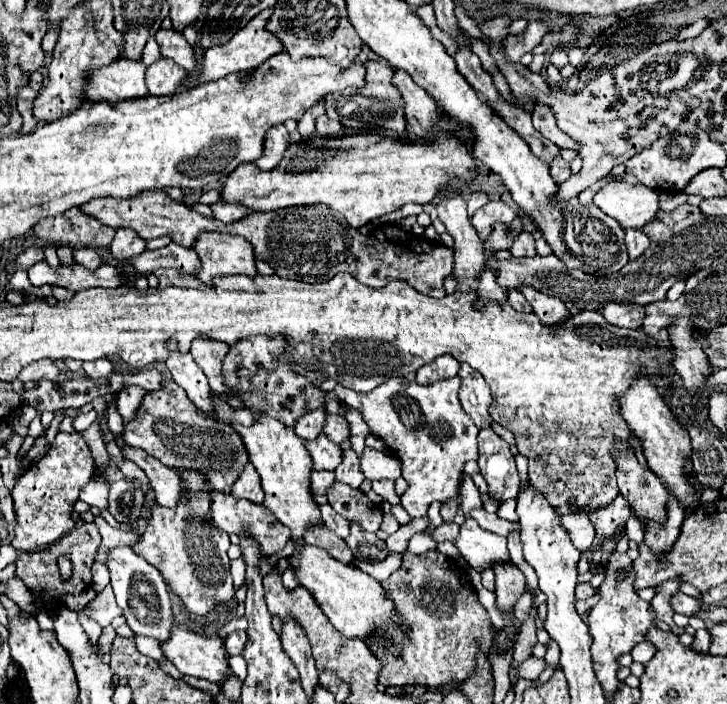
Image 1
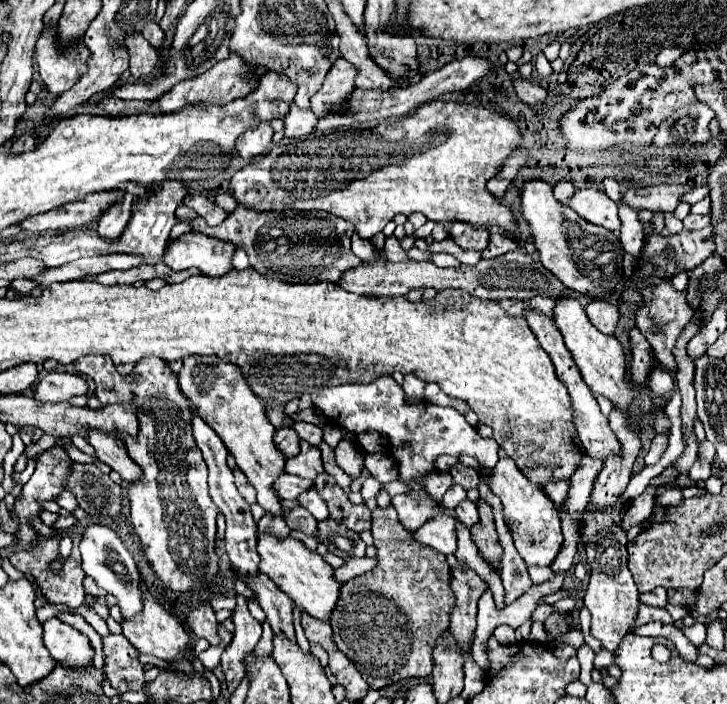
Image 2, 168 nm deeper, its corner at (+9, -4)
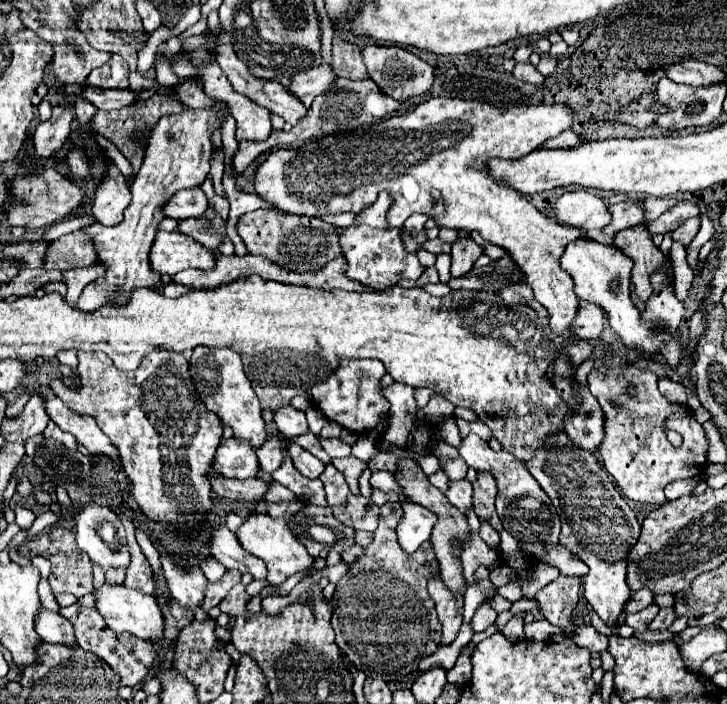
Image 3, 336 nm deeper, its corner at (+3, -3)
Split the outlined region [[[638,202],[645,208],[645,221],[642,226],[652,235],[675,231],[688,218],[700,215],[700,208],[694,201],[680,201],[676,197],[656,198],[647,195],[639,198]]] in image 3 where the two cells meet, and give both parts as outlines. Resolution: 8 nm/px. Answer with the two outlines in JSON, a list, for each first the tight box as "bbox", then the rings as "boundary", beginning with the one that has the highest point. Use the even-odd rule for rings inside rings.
[{"bbox":[638,195,680,221],"boundary":[[[648,195],[638,200],[638,202],[642,203],[643,208],[645,208],[645,221],[659,218],[663,212],[673,208],[679,201],[680,198],[676,197],[656,198],[656,196]]]},{"bbox":[642,200,700,234],"boundary":[[[690,200],[679,201],[673,208],[669,208],[655,220],[642,222],[642,226],[647,229],[648,234],[666,234],[675,231],[683,222],[692,216],[700,215],[699,206]]]}]

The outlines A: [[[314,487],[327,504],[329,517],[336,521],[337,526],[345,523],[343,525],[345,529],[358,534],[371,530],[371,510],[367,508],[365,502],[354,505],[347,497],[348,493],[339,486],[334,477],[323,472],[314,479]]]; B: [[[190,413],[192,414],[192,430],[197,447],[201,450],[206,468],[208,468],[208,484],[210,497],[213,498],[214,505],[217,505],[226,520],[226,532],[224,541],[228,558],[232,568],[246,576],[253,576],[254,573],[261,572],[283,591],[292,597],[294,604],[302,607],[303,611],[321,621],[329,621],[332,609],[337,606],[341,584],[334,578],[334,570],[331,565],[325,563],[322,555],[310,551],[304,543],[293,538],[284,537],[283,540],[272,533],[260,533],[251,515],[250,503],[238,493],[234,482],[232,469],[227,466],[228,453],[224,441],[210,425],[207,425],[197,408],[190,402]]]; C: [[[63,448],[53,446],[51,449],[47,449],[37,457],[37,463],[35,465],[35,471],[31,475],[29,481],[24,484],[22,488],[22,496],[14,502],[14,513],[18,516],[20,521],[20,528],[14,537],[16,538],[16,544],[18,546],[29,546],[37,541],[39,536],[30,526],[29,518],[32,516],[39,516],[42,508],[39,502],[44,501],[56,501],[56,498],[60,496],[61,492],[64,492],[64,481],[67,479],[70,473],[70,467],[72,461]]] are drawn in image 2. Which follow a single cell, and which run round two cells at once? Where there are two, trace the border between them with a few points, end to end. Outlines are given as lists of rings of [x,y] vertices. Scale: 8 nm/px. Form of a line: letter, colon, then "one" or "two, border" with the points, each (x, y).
A: one
B: two, border (258, 532), (255, 547), (259, 560), (257, 565), (258, 571)
C: one

